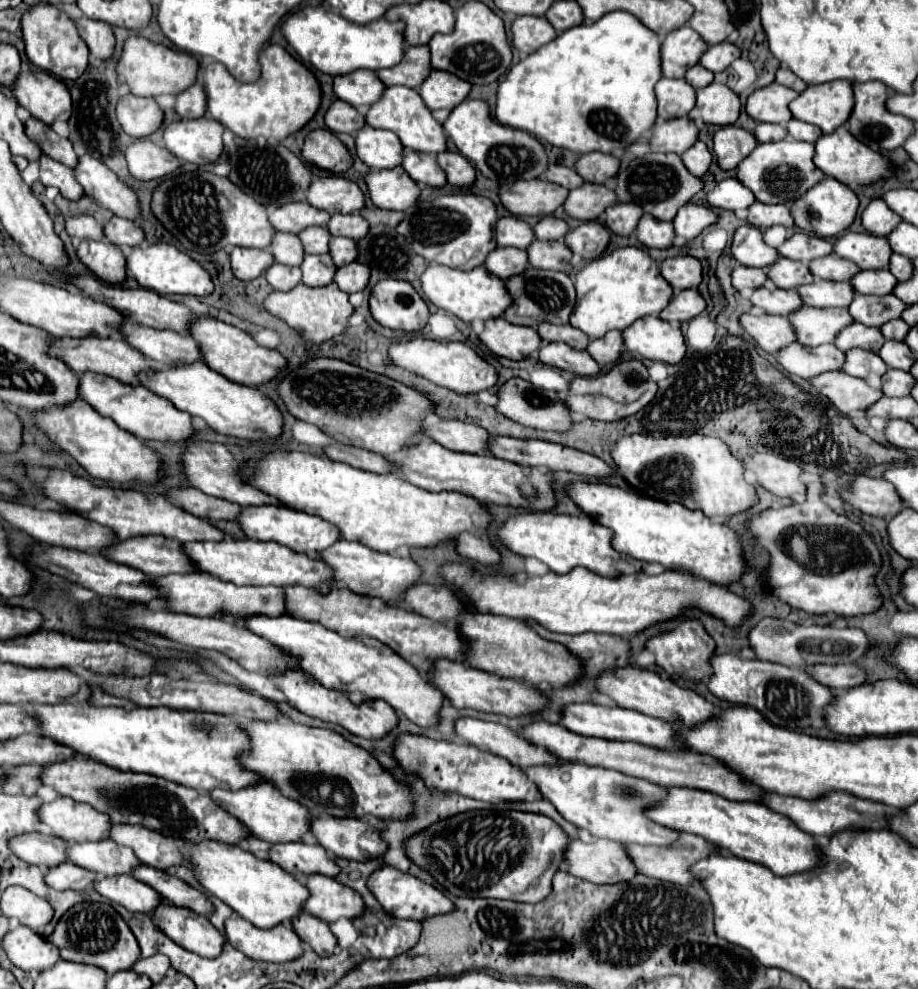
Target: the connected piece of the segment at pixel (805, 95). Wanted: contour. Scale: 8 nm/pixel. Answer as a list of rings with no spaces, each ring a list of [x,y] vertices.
[[[833,80],[817,86],[807,86],[791,104],[789,110],[797,120],[815,124],[823,134],[843,126],[851,114],[851,82]]]

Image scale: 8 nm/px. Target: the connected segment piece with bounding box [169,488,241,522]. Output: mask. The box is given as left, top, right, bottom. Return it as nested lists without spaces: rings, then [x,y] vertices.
[[[183,488],[183,490],[171,490],[169,498],[175,500],[183,510],[191,512],[193,516],[199,516],[203,520],[235,520],[235,514],[239,514],[241,506],[237,502],[219,500],[215,496],[207,496],[201,490],[195,488]]]

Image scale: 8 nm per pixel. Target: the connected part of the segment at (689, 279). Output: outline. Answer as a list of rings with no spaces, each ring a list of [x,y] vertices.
[[[677,256],[677,258],[663,260],[661,274],[675,288],[675,292],[681,292],[687,288],[697,288],[703,280],[701,262],[693,256]]]

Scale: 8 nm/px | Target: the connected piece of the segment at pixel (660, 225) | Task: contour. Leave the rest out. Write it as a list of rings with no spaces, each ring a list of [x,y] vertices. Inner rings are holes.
[[[645,214],[639,220],[635,234],[637,234],[639,242],[643,242],[647,248],[661,248],[661,250],[669,248],[673,244],[673,238],[675,238],[673,224],[657,220],[651,214]]]

